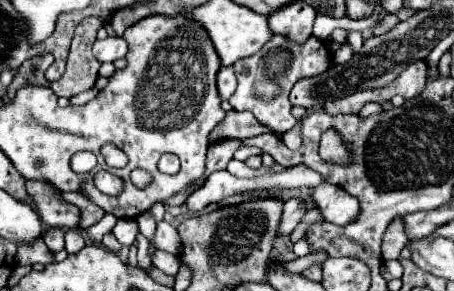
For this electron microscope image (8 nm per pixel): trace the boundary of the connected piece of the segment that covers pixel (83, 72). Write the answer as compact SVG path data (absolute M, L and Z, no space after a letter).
M87 17L77 25L67 57L67 69L59 81L49 83L49 87L55 91L57 97L69 99L95 85L101 63L93 57L91 47L95 43L97 29L101 27L103 23L97 17Z

